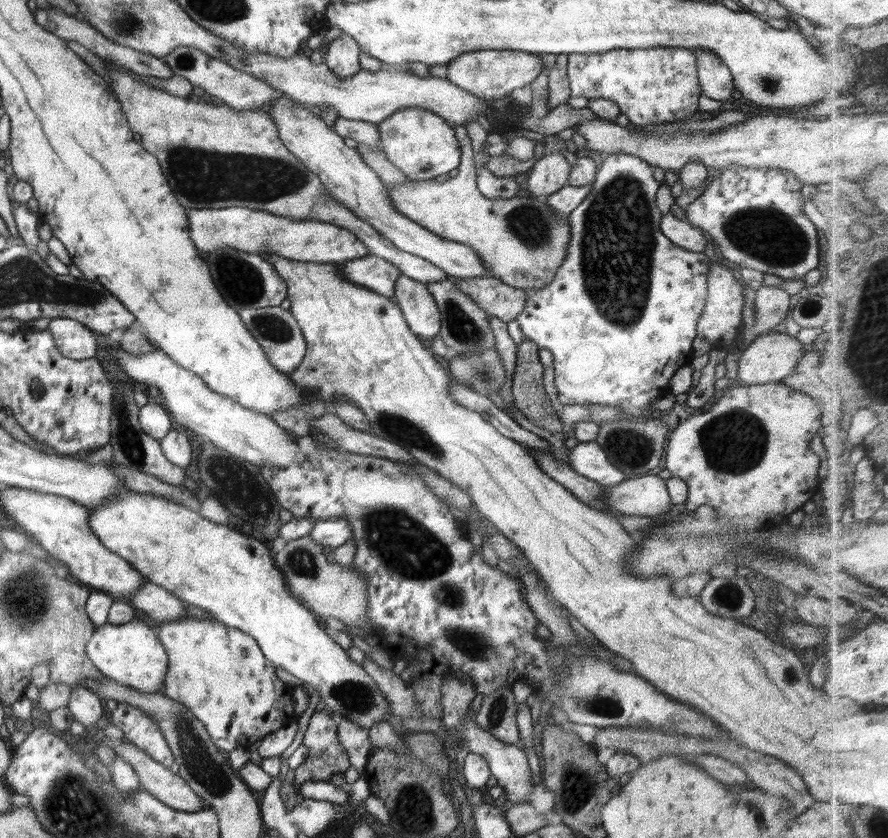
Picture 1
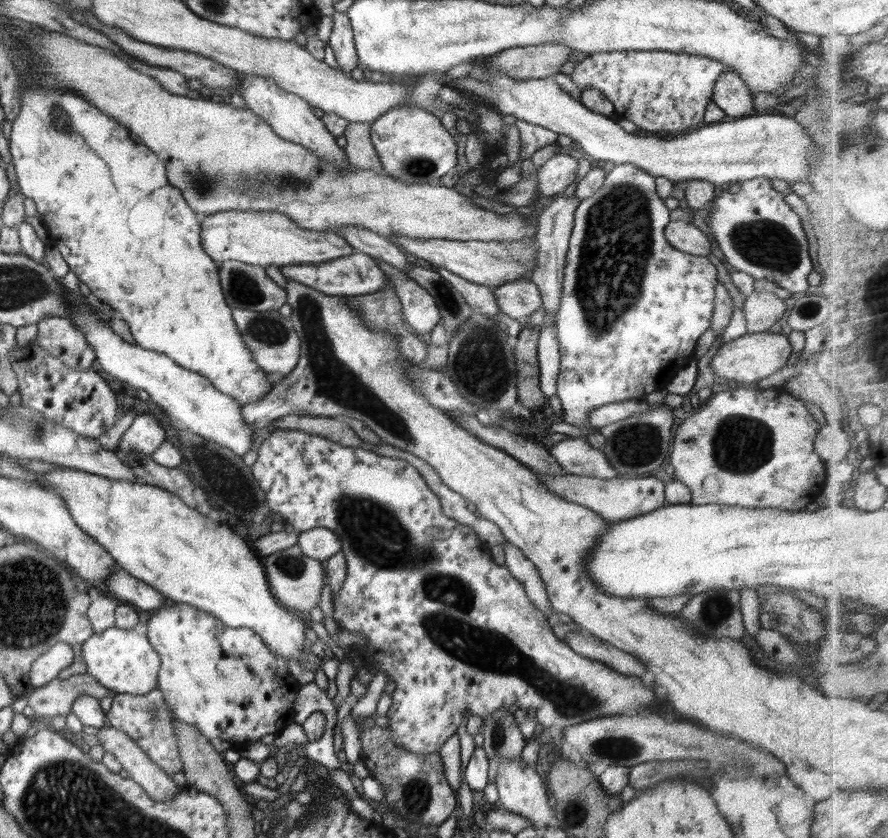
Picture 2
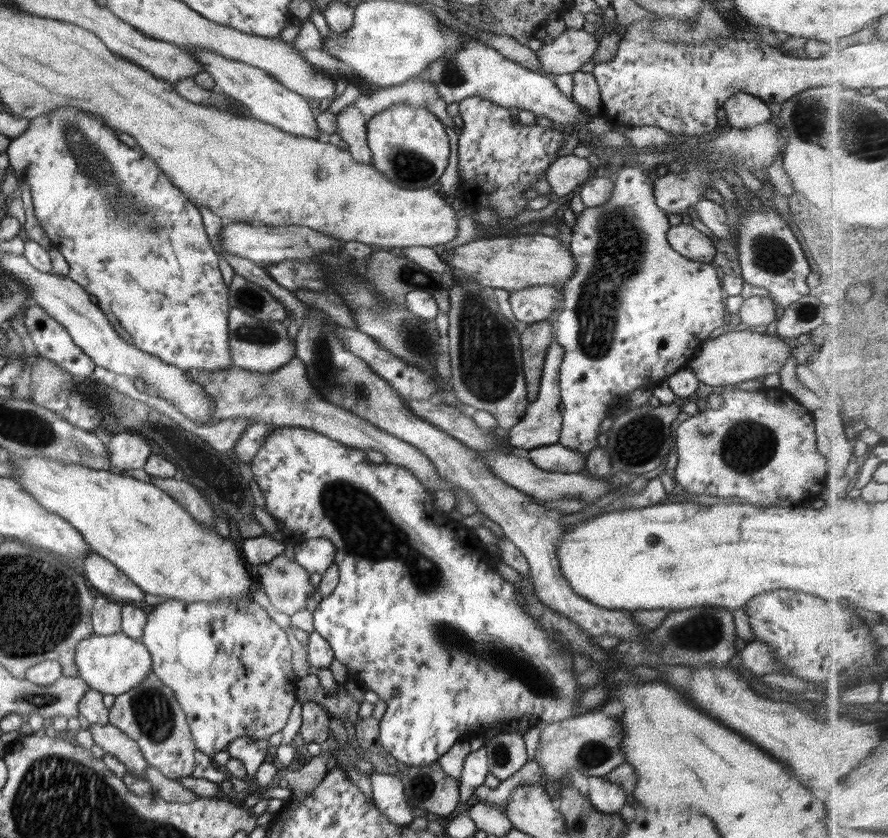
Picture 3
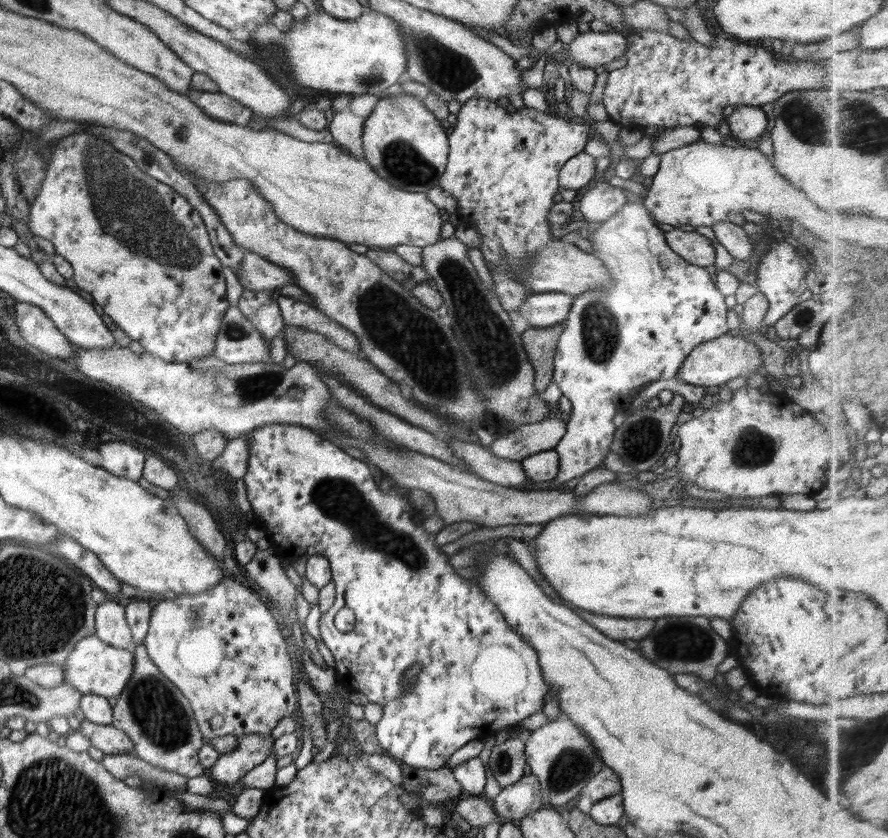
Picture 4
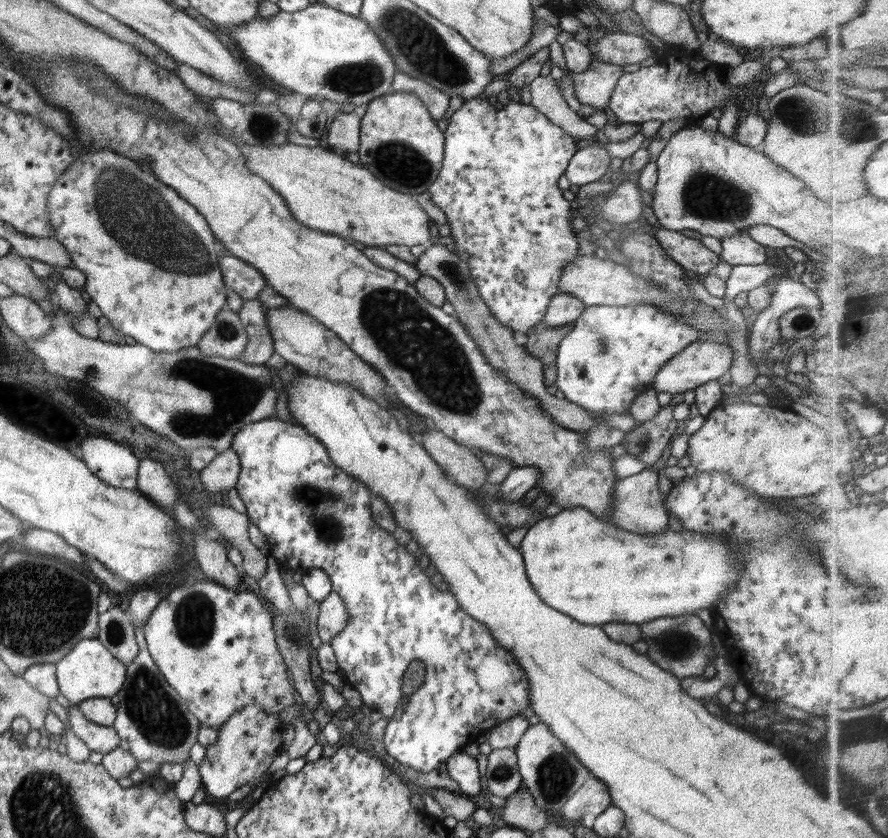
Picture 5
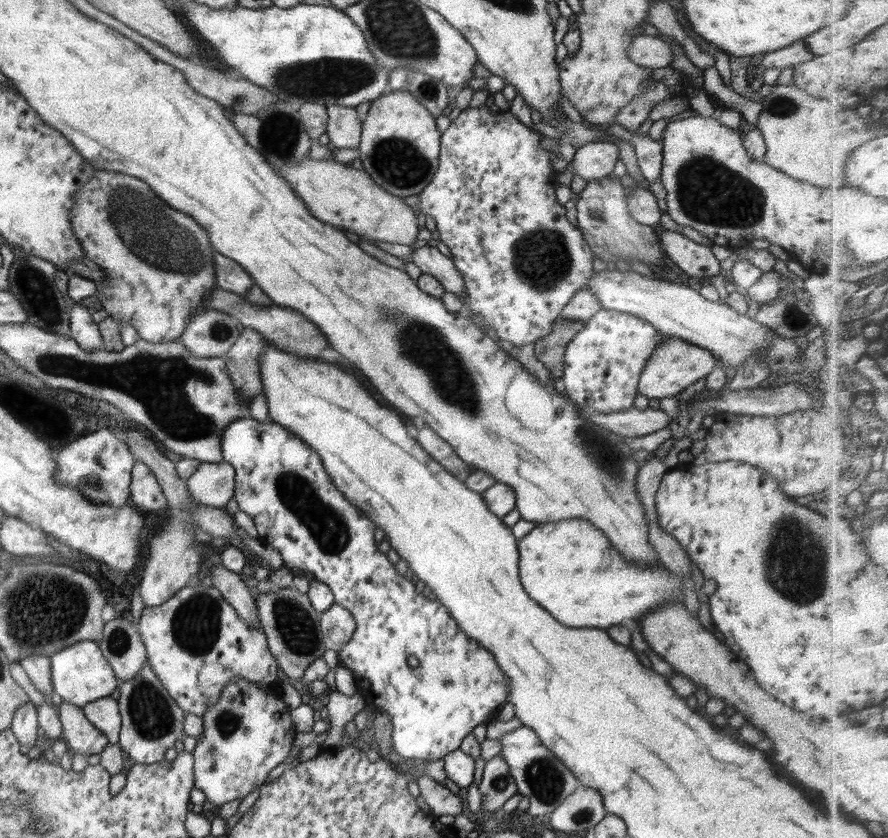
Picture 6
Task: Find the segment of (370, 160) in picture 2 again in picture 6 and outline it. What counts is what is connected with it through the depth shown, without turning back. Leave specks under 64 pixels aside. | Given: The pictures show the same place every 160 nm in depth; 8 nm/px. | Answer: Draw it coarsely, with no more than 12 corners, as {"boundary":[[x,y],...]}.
{"boundary":[[328,105],[326,134],[336,148],[358,148],[352,107]]}

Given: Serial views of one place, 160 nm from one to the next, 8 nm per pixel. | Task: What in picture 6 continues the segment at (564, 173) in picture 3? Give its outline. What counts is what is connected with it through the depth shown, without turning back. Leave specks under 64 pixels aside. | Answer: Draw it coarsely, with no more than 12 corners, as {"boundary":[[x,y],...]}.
{"boundary":[[578,147],[569,170],[586,182],[613,174],[619,148]]}

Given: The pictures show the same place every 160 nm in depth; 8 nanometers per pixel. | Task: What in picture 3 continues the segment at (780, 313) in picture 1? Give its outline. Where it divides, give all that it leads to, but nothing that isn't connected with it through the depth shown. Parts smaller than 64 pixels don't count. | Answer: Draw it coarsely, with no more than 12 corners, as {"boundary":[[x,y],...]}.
{"boundary":[[769,296],[745,298],[738,312],[740,326],[776,322]]}

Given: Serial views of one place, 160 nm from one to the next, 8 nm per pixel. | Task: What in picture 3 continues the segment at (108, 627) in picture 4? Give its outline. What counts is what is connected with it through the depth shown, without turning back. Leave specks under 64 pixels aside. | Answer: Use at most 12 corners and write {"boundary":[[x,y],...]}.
{"boundary":[[96,594],[91,610],[93,633],[122,631],[121,607]]}

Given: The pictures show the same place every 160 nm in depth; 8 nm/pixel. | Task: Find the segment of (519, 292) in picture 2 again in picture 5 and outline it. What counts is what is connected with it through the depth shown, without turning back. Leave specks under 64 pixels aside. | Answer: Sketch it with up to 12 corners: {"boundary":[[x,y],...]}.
{"boundary":[[559,292],[542,322],[551,327],[572,324],[585,304]]}

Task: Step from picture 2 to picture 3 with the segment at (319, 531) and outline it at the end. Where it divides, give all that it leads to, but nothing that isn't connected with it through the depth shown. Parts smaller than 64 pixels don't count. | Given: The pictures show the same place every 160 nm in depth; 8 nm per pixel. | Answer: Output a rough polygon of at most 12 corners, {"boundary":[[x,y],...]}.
{"boundary":[[327,538],[295,546],[295,560],[316,579],[328,570],[336,547]]}

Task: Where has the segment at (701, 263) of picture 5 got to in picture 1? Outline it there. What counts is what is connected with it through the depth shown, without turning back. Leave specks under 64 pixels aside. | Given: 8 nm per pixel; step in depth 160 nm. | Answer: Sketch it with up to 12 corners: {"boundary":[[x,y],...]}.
{"boundary":[[668,213],[660,230],[676,246],[704,253],[707,241],[694,225]]}

